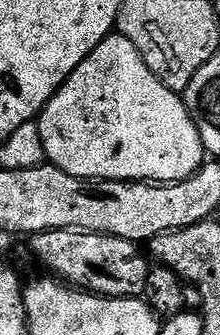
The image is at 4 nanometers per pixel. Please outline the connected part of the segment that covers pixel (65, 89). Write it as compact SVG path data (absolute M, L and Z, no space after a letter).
M121 35L106 37L90 52L88 59L84 59L84 63L80 63L80 67L76 67L76 71L72 71L72 75L59 87L54 98L45 105L36 122L38 124L41 142L46 152L46 161L49 162L49 164L55 165L60 171L64 171L73 177L80 177L92 181L177 183L191 177L191 175L198 172L204 164L202 140L196 131L196 123L192 120L190 113L186 109L185 100L183 100L179 94L172 92L171 89L148 68L140 55L140 51L136 51L136 47L132 47L130 40Z

